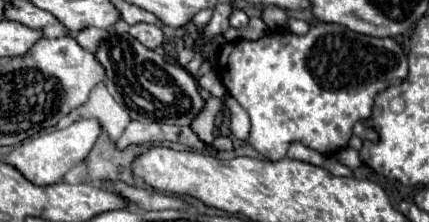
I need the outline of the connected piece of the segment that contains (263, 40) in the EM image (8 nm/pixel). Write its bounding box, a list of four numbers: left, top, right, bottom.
[216,23,408,161]

